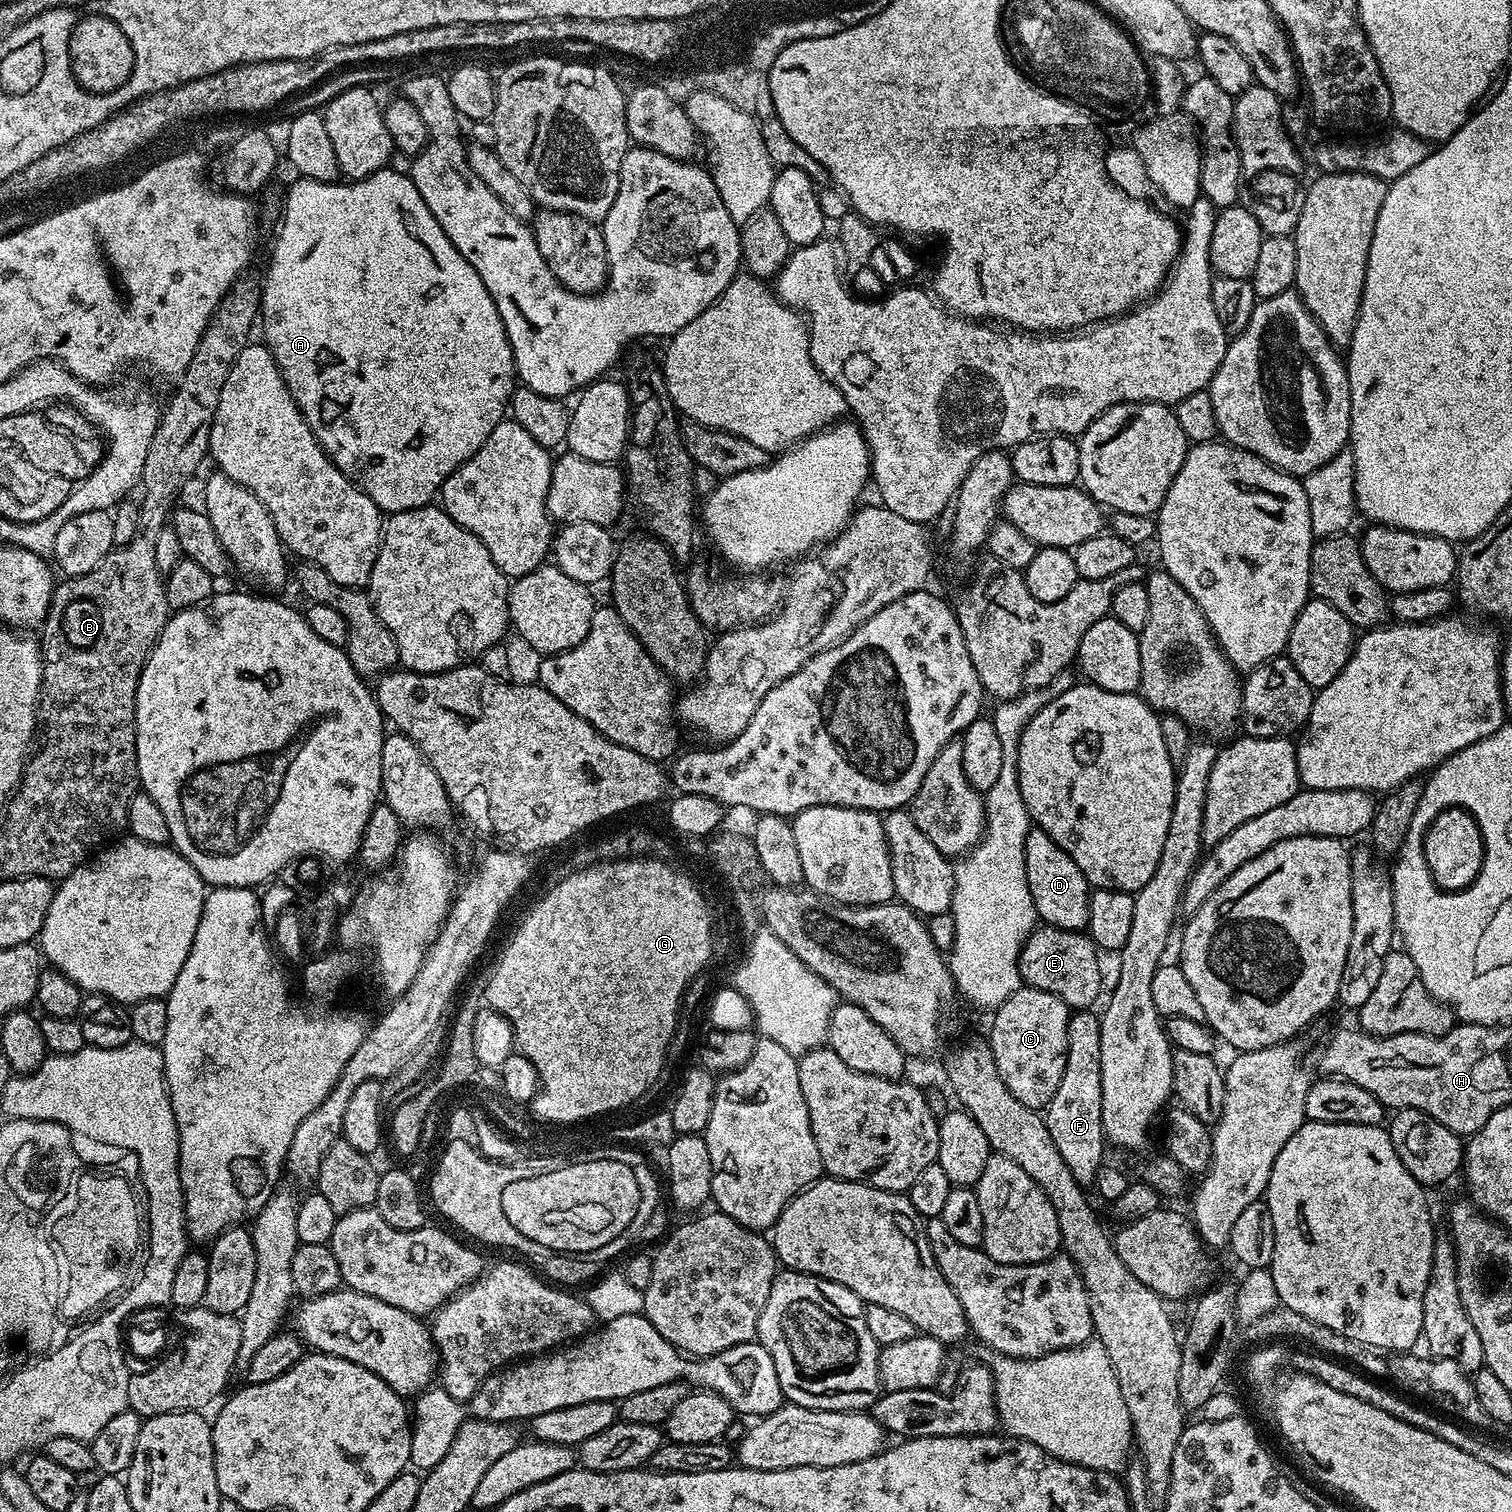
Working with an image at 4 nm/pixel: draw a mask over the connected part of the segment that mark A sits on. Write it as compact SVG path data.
M389 166L364 180L335 184L303 178L297 181L284 200L284 221L280 224L280 233L272 248L272 261L260 288L259 319L262 324L264 320L263 343L268 345L298 410L322 450L348 480L357 484L380 507L381 513L405 512L431 505L435 501L432 499L435 496L437 499L443 489L446 478L450 478L450 474L459 470L471 456L478 454L482 442L490 438L494 426L498 426L509 411L518 377L516 359L512 356L498 306L494 298L490 298L490 290L486 290L482 278L478 278L478 270L474 270L474 266L458 254L454 242L446 238L434 214L430 214L422 194L418 194L418 186L414 186L409 173L397 172Z

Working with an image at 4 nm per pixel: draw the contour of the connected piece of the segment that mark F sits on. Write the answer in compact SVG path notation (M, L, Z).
M1076 1010L1068 1017L1068 1057L1062 1082L1048 1103L1044 1121L1079 1184L1092 1186L1101 1164L1105 1163L1106 1137L1102 1126L1102 1070L1100 1069L1100 1016L1092 1010Z

